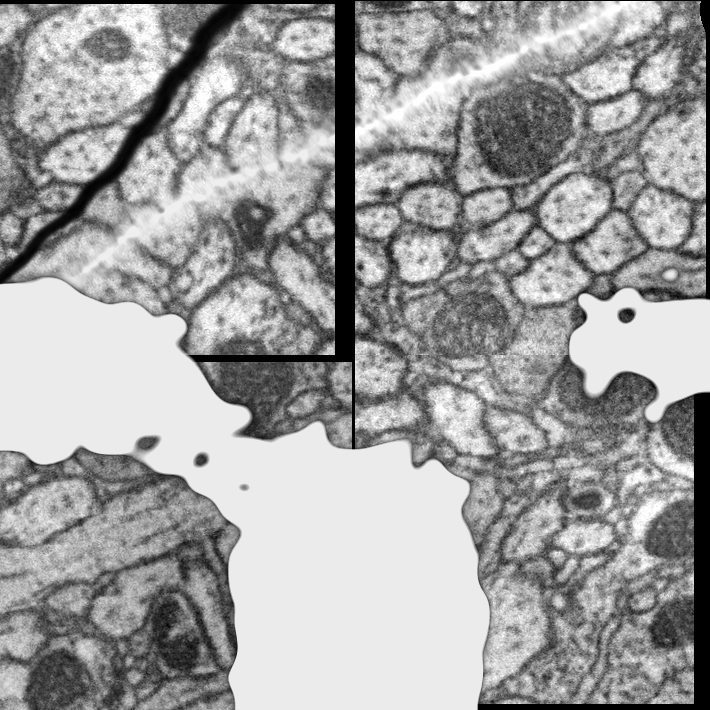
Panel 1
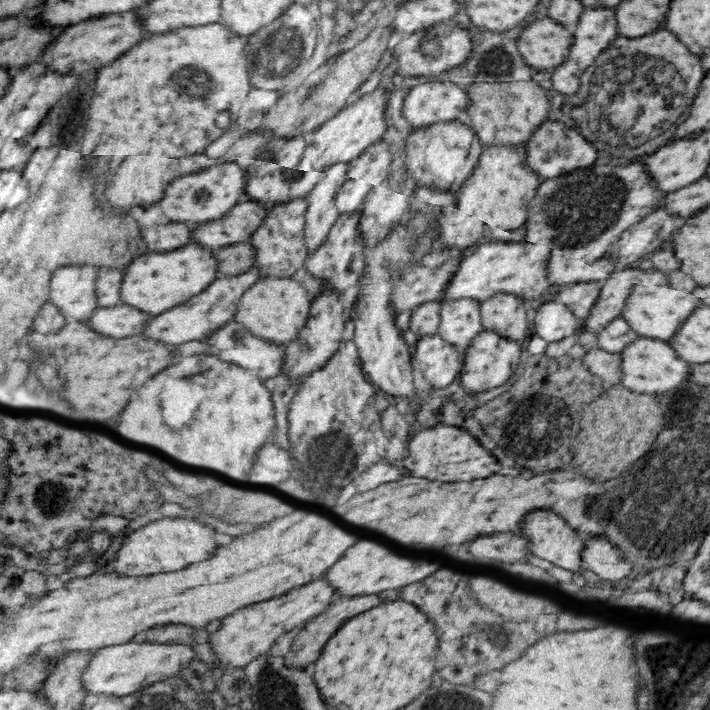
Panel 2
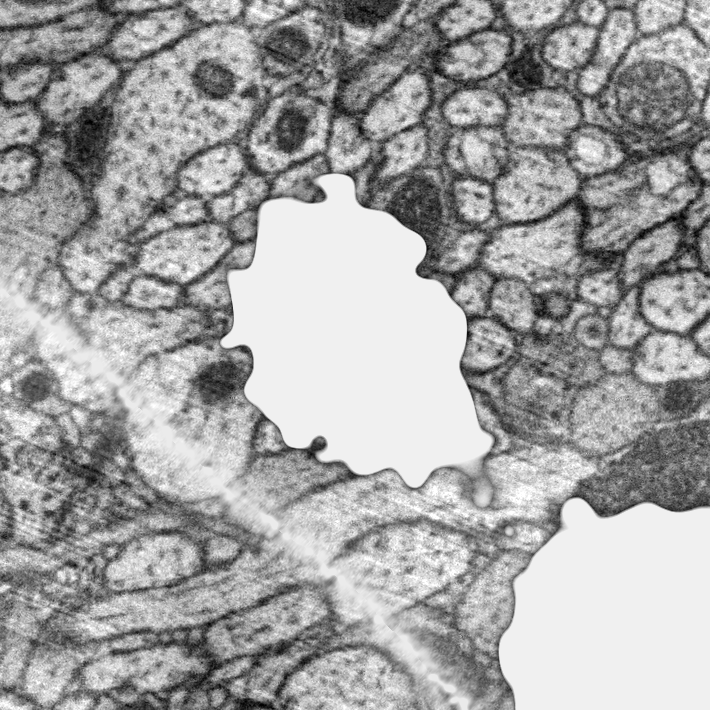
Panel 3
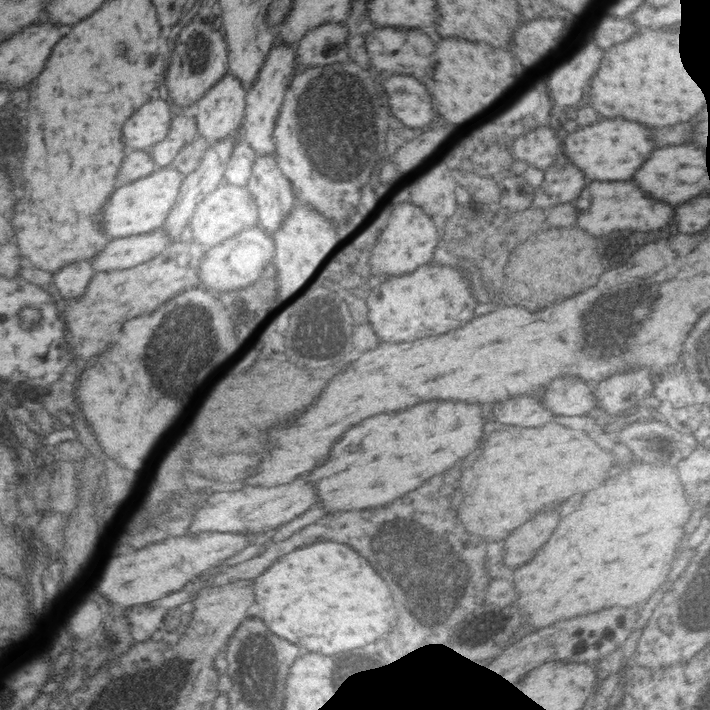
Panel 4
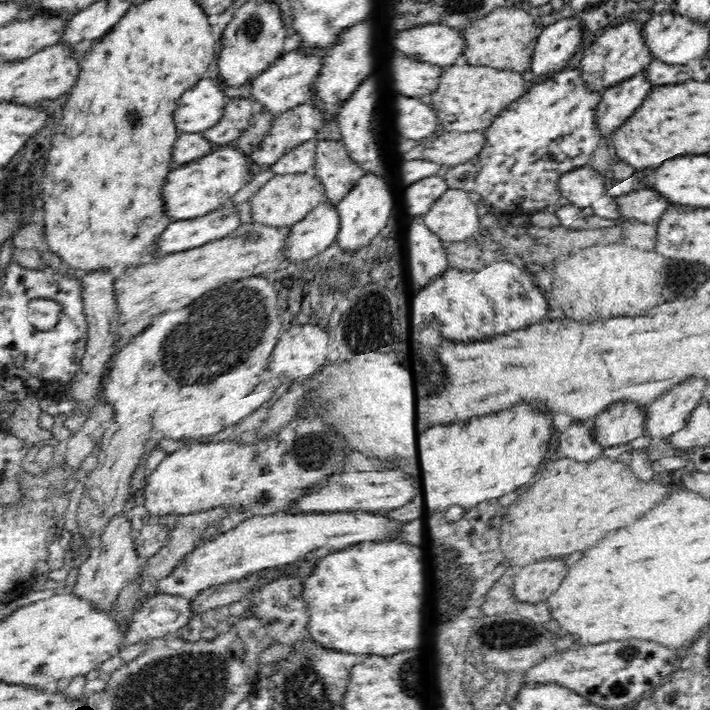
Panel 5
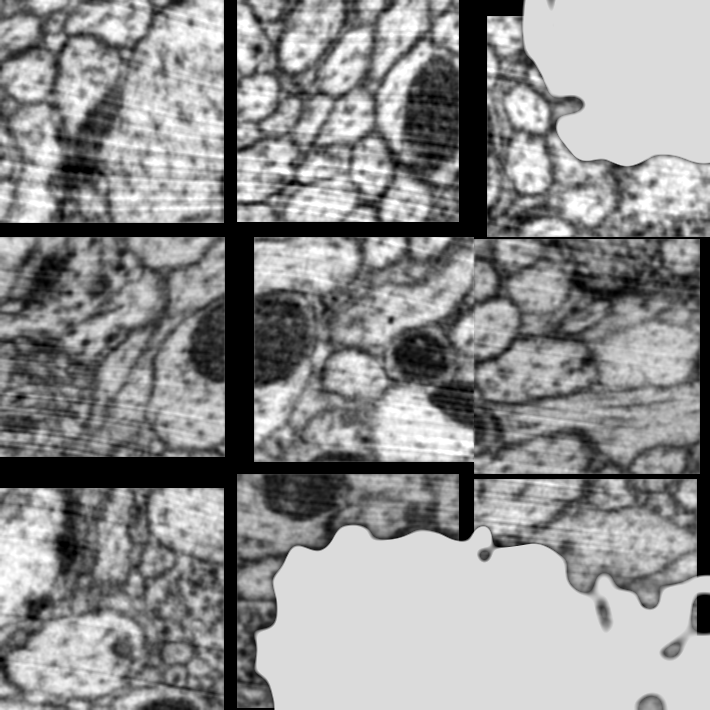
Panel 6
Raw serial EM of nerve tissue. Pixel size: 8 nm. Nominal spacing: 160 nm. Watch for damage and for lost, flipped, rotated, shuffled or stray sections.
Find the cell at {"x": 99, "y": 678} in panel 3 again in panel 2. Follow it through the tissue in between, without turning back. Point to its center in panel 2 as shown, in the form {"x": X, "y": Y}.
{"x": 117, "y": 671}

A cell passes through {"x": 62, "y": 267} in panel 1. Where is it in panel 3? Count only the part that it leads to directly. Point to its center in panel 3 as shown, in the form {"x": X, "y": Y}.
{"x": 220, "y": 288}

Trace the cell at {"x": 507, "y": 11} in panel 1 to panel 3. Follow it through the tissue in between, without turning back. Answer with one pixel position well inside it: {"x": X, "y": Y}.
{"x": 659, "y": 88}

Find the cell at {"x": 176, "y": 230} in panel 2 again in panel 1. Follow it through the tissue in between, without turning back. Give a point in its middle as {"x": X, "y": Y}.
{"x": 59, "y": 196}

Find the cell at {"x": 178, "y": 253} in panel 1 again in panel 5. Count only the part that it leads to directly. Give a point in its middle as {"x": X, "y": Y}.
{"x": 289, "y": 198}

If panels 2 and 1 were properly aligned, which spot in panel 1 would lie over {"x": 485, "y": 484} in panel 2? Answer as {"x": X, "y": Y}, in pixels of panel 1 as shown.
{"x": 413, "y": 380}

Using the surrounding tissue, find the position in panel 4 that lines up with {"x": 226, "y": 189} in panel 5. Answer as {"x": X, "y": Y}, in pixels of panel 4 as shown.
{"x": 179, "y": 198}

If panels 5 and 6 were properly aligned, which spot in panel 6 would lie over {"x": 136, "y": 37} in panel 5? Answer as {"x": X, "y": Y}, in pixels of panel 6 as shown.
{"x": 190, "y": 17}

